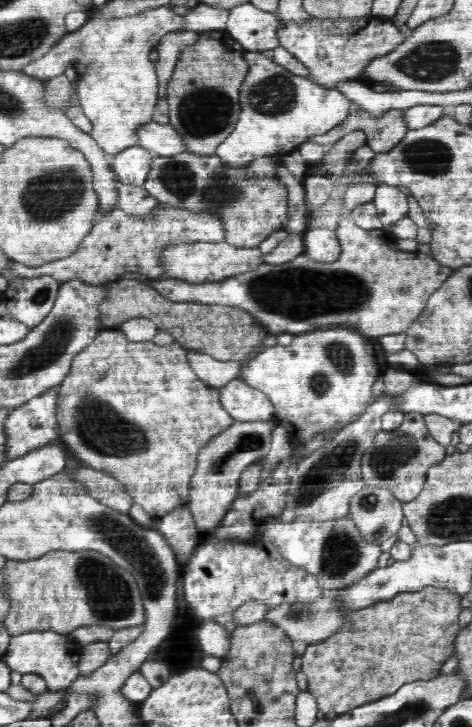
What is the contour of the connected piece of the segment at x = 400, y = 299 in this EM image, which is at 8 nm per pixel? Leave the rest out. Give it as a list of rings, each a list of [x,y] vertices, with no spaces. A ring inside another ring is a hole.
[[[345,215],[335,230],[341,244],[341,253],[336,262],[317,262],[302,253],[280,266],[262,264],[258,268],[226,278],[220,282],[189,284],[175,278],[153,279],[149,282],[160,295],[172,302],[194,302],[202,305],[224,305],[240,307],[254,315],[262,326],[273,334],[291,333],[299,335],[320,327],[338,325],[353,326],[354,330],[367,338],[405,332],[425,310],[428,298],[446,282],[455,270],[434,261],[431,255],[420,250],[403,251],[384,229],[364,230]]]

